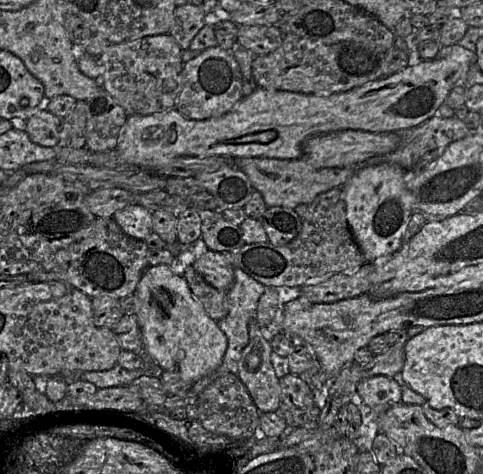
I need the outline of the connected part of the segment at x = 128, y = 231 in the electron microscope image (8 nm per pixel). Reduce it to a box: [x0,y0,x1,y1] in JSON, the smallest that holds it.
[113,203,153,241]

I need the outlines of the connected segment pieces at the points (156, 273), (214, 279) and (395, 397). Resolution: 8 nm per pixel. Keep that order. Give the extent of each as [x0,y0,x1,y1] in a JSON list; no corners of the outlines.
[[134,264,227,382],[192,249,234,291],[357,375,402,412]]

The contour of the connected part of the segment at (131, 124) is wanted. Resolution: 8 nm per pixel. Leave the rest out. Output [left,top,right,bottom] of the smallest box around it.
[116,57,462,169]

